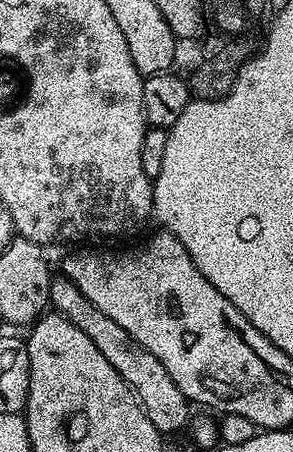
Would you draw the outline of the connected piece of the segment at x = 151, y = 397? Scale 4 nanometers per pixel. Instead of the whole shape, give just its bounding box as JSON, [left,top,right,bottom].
[49,275,191,435]

